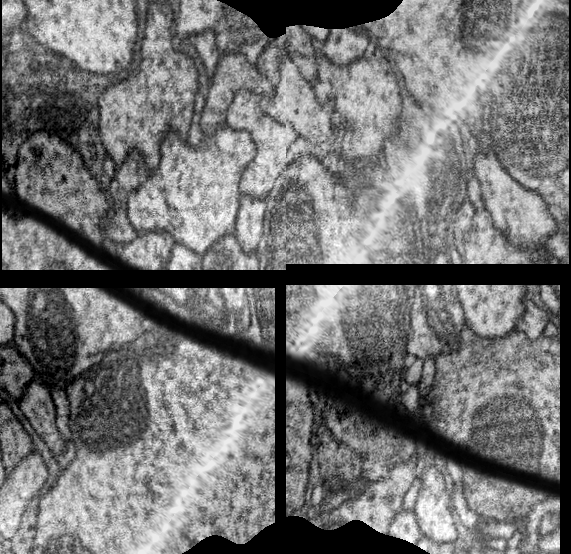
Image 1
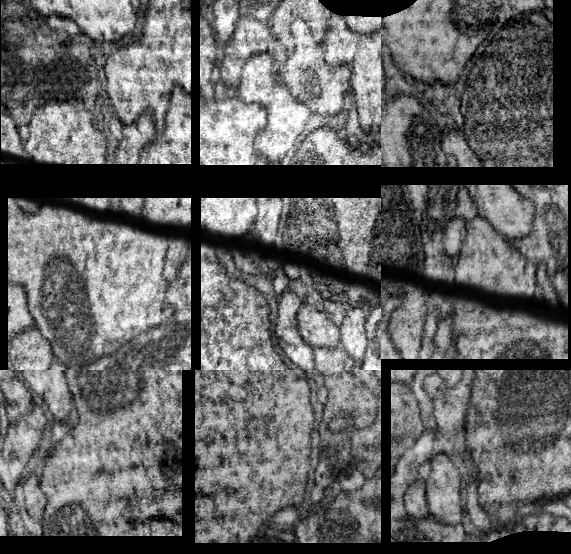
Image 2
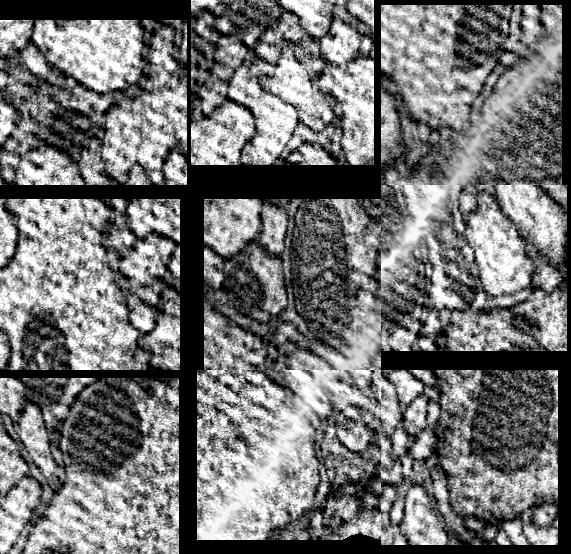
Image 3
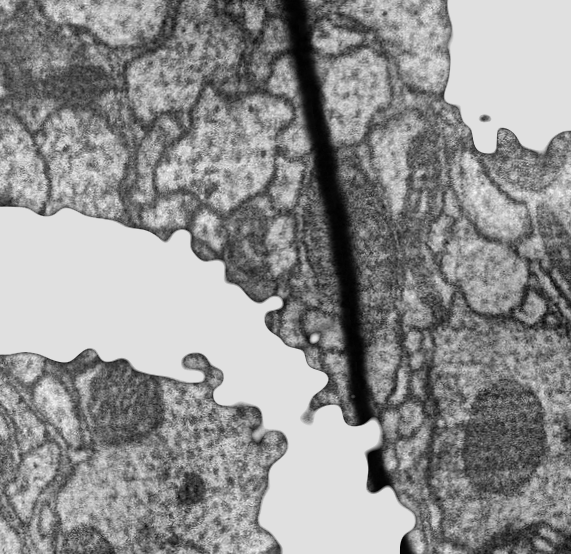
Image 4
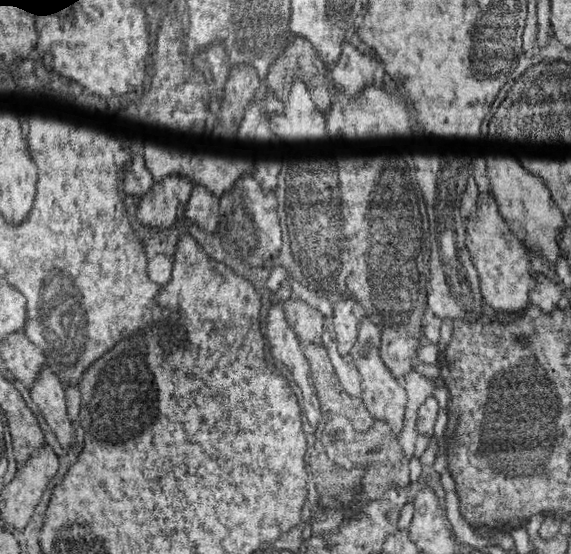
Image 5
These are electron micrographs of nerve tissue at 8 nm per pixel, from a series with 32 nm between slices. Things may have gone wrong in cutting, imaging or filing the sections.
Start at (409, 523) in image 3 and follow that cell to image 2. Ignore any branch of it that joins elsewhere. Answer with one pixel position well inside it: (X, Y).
(443, 489)

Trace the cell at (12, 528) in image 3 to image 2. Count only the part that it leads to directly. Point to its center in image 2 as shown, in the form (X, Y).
(25, 435)

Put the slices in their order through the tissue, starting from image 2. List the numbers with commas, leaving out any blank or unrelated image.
2, 4, 1, 5, 3

